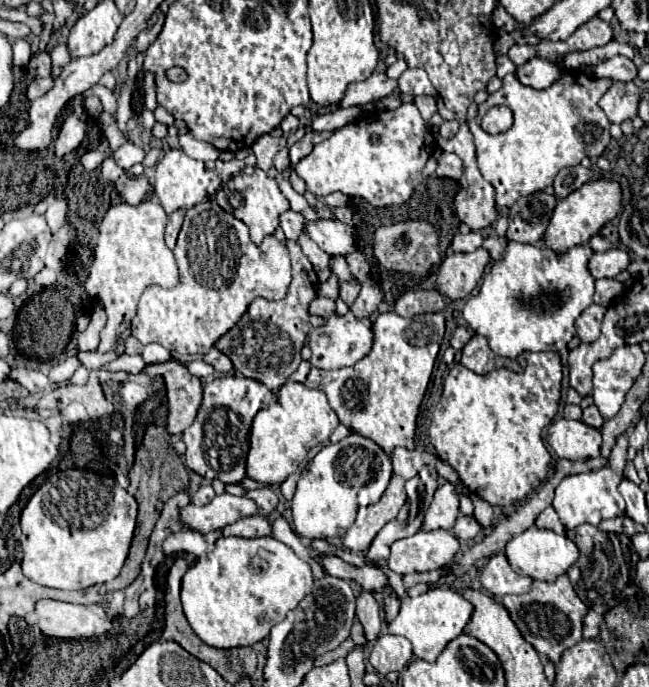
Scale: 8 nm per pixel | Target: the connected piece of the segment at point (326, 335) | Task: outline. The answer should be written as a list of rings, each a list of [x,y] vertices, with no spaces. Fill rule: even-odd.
[[[351,311],[347,315],[331,315],[325,319],[325,325],[311,329],[309,333],[309,347],[313,351],[309,363],[319,369],[341,369],[347,365],[355,365],[359,359],[363,359],[373,345],[373,333],[371,327],[367,327],[363,321],[359,321]]]

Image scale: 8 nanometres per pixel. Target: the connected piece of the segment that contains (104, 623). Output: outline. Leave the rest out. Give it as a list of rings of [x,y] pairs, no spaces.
[[[43,599],[37,603],[37,615],[41,631],[49,637],[97,637],[111,629],[111,621],[101,605],[73,605]]]

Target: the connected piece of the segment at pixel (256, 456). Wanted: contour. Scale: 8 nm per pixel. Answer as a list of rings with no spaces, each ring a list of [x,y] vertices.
[[[287,381],[265,411],[259,411],[251,427],[251,449],[247,455],[247,477],[281,485],[291,473],[297,471],[307,451],[329,439],[337,429],[339,419],[327,403],[327,395],[319,389],[309,389],[303,383]]]

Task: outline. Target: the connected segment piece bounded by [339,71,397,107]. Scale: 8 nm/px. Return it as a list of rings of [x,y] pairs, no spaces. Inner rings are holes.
[[[373,73],[369,79],[351,83],[347,89],[347,95],[339,103],[341,107],[353,107],[353,105],[365,105],[375,103],[387,95],[391,95],[397,89],[397,81],[389,79],[385,73]]]

